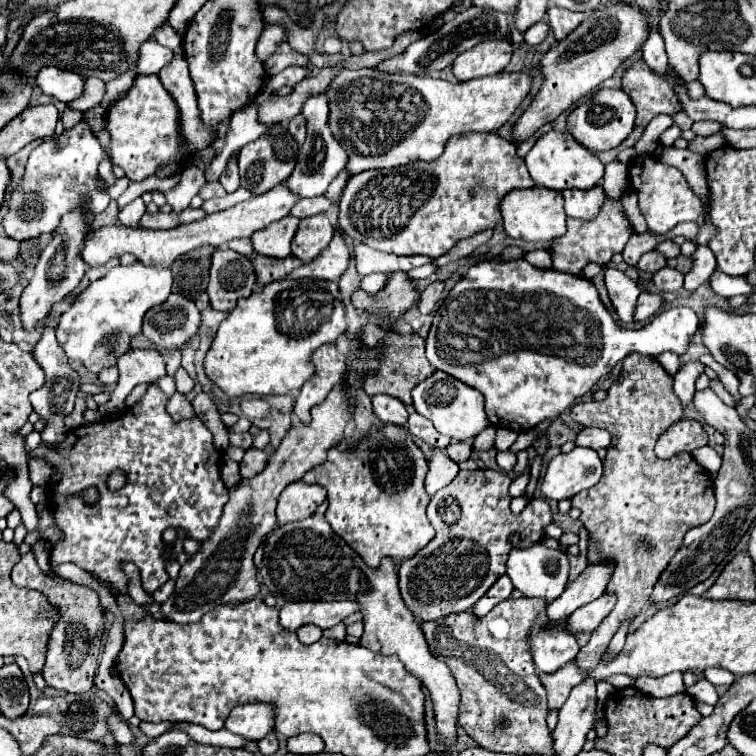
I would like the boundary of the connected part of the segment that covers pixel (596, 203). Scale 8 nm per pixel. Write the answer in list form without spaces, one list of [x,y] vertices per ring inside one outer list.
[[[595,185],[591,189],[565,189],[563,199],[565,199],[565,213],[569,217],[593,219],[593,215],[601,209],[605,193],[601,185]]]

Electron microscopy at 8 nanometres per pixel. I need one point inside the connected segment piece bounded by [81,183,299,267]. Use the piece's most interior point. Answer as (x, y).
(152, 248)

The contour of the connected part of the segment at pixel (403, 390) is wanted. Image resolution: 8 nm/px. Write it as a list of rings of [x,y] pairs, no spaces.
[[[369,325],[365,329],[365,335],[363,335],[363,345],[365,347],[367,345],[377,345],[381,339],[385,341],[385,353],[381,357],[381,367],[379,367],[379,371],[371,379],[367,379],[363,383],[363,389],[365,389],[365,393],[369,397],[373,397],[377,393],[393,395],[393,397],[401,399],[409,407],[411,405],[411,389],[433,373],[433,367],[431,367],[431,363],[427,361],[425,355],[425,339],[419,337],[417,333],[411,333],[411,335],[387,333],[387,331],[381,331],[381,329]]]

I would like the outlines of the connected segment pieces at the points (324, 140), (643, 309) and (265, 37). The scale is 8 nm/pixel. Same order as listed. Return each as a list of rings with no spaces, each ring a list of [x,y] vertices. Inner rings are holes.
[[[325,93],[309,97],[303,105],[303,115],[307,119],[307,139],[299,149],[297,165],[295,165],[293,173],[289,175],[289,179],[285,179],[287,189],[301,199],[323,195],[327,191],[329,183],[345,169],[345,163],[347,163],[347,155],[343,151],[343,147],[333,139],[333,133],[327,127],[327,113],[329,113],[329,105],[325,99]]]
[[[641,291],[639,299],[637,299],[637,305],[635,305],[633,321],[647,321],[647,319],[651,319],[661,309],[661,305],[663,305],[661,295]]]
[[[265,25],[259,41],[257,41],[257,49],[255,55],[259,61],[265,61],[269,55],[275,53],[275,47],[283,41],[285,31],[281,25]]]

